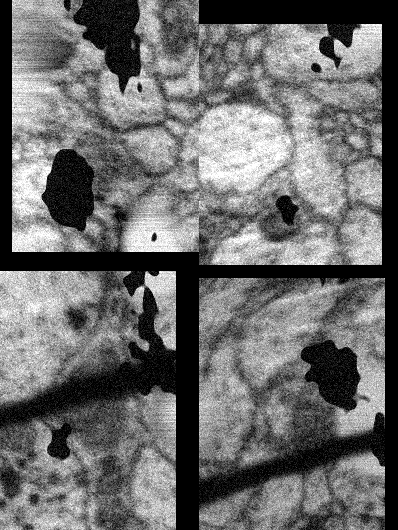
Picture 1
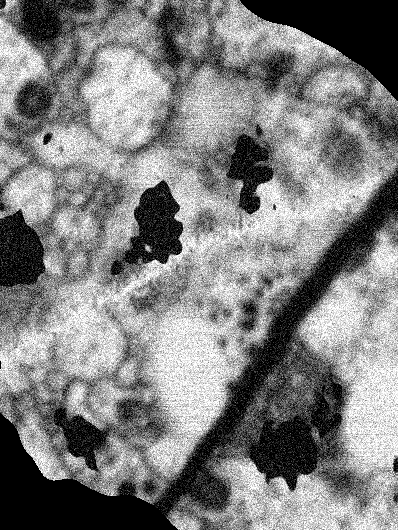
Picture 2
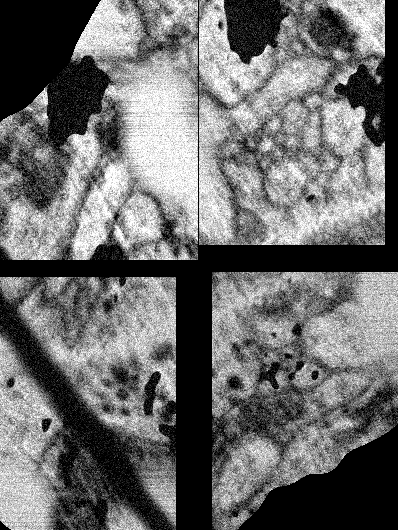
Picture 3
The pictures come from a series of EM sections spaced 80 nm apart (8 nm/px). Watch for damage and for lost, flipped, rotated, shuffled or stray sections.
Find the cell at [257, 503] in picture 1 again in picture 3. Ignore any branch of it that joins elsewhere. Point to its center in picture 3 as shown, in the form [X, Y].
[106, 194]

